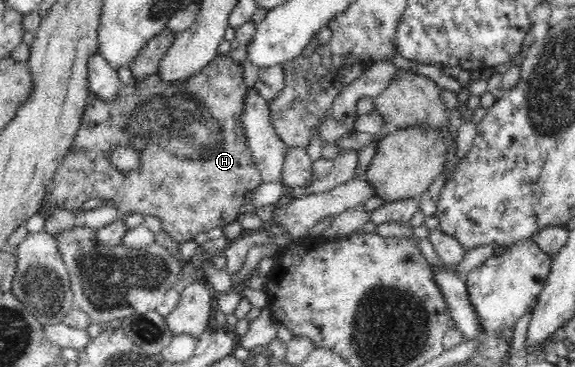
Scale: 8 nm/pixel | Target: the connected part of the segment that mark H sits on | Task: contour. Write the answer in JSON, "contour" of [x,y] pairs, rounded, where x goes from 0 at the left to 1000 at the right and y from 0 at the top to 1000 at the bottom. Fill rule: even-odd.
{"contour":[[[379,147],[377,155],[365,172],[353,193],[341,204],[334,204],[323,221],[313,226],[299,226],[292,232],[280,221],[275,199],[261,204],[257,215],[238,218],[233,234],[212,232],[205,243],[202,270],[195,275],[181,275],[169,259],[155,256],[150,286],[146,289],[144,316],[137,341],[137,351],[127,392],[122,398],[118,417],[108,431],[104,450],[97,458],[96,474],[90,488],[82,499],[82,526],[78,542],[96,550],[101,561],[113,572],[130,578],[134,583],[146,580],[148,569],[174,545],[183,545],[184,559],[195,561],[203,569],[207,589],[217,591],[230,580],[245,580],[247,589],[266,586],[275,591],[280,602],[282,629],[296,638],[296,646],[311,659],[337,654],[344,635],[369,638],[376,627],[388,621],[391,613],[400,613],[410,602],[410,583],[423,575],[423,537],[433,520],[442,520],[452,501],[452,469],[443,452],[443,439],[438,414],[433,409],[428,360],[424,357],[424,338],[421,335],[421,311],[424,308],[424,270],[431,259],[431,237],[424,229],[423,177],[410,172],[393,147]],[[205,392],[230,392],[240,420],[243,420],[243,455],[237,455],[233,466],[205,466],[191,441],[190,411],[193,401]]]}

